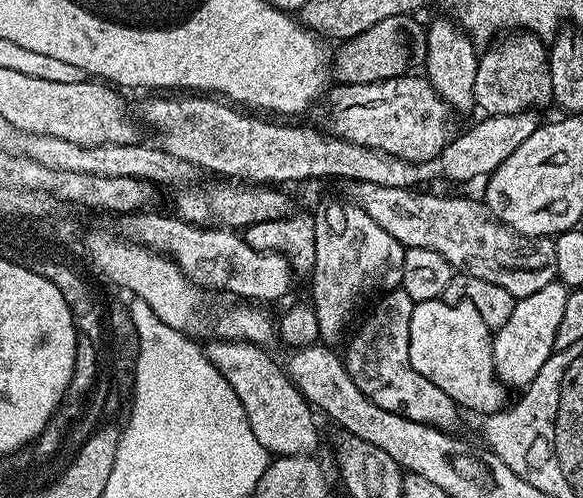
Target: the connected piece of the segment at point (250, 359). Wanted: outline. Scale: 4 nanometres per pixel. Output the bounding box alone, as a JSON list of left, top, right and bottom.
[204,339,317,456]

